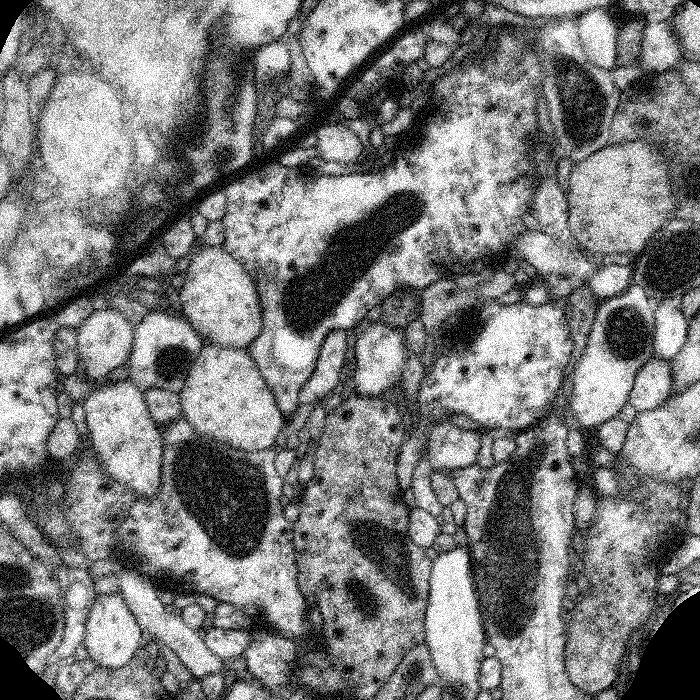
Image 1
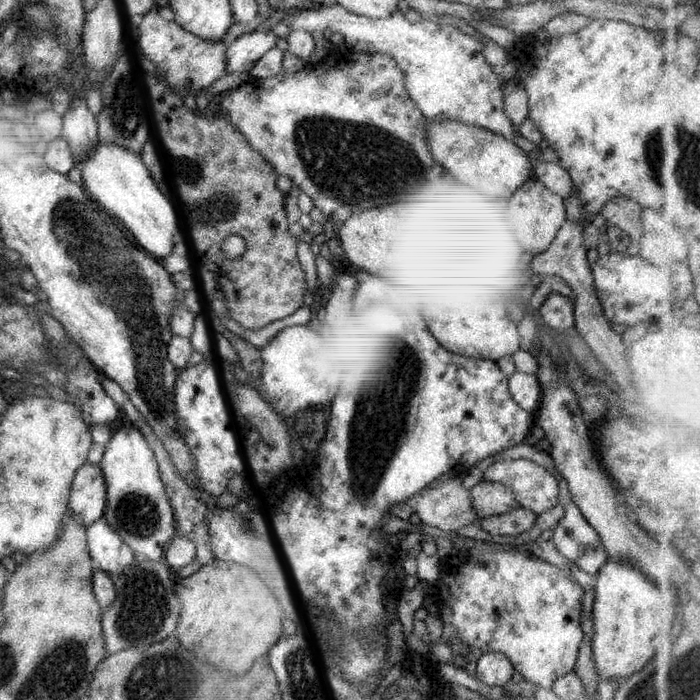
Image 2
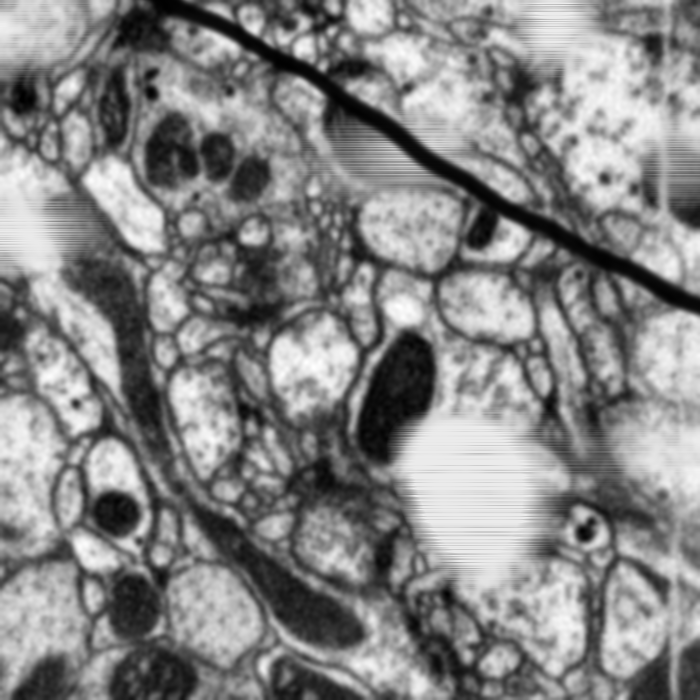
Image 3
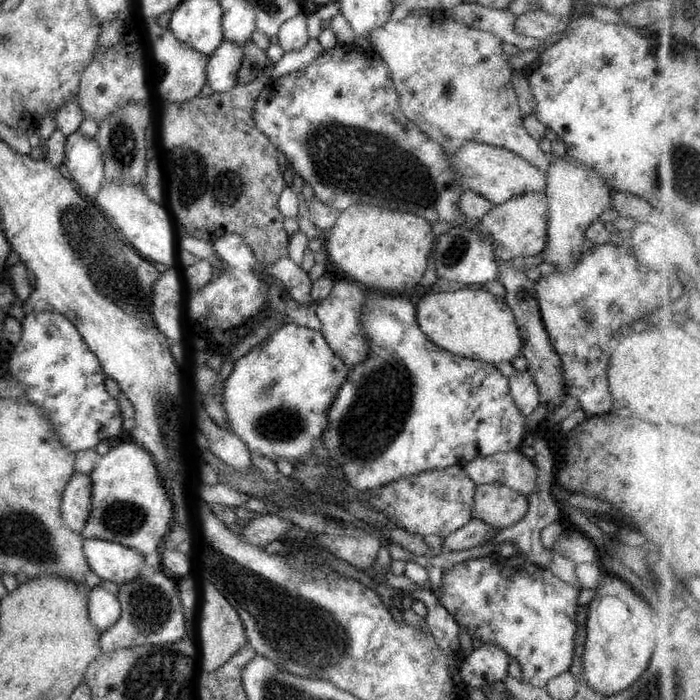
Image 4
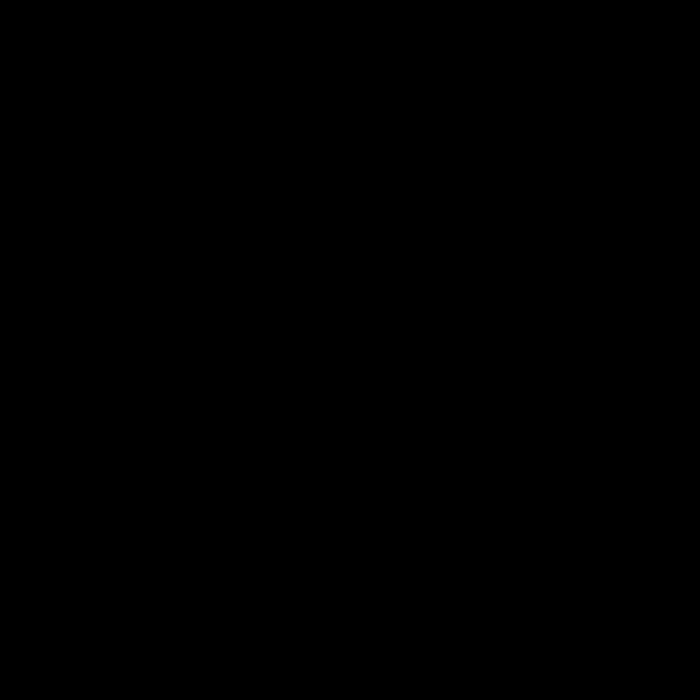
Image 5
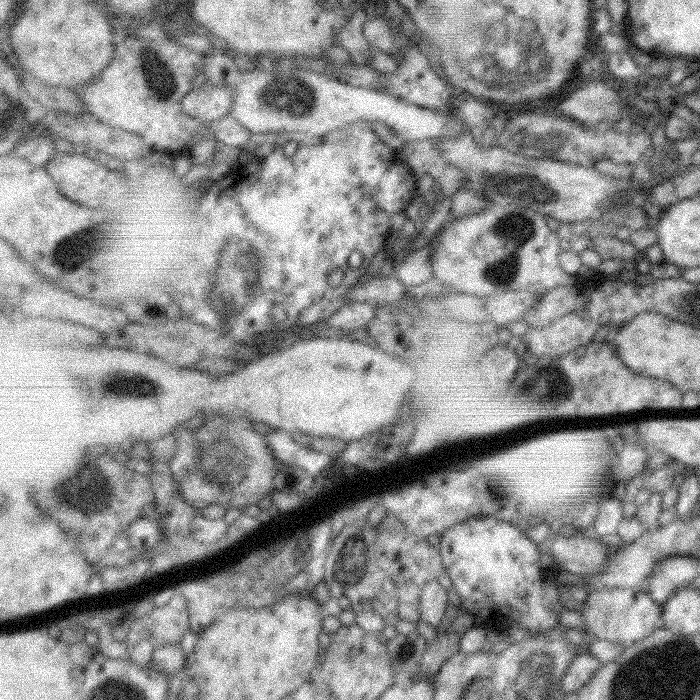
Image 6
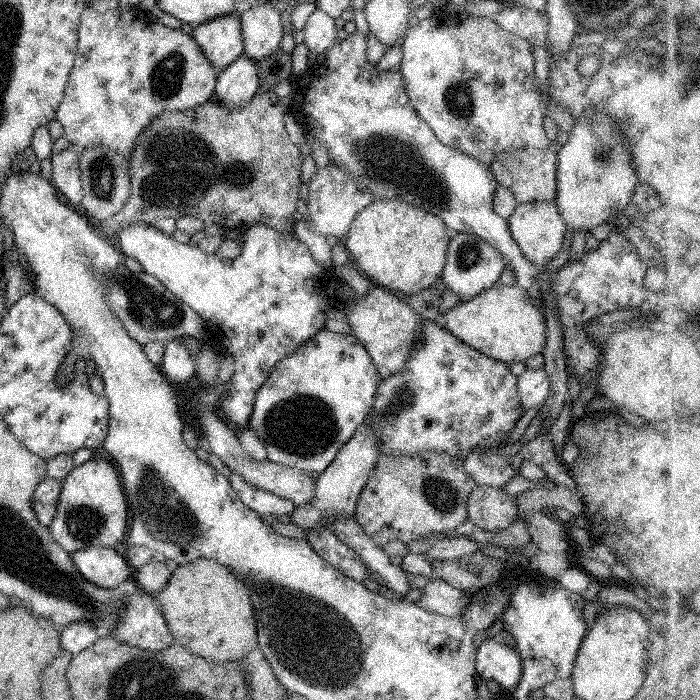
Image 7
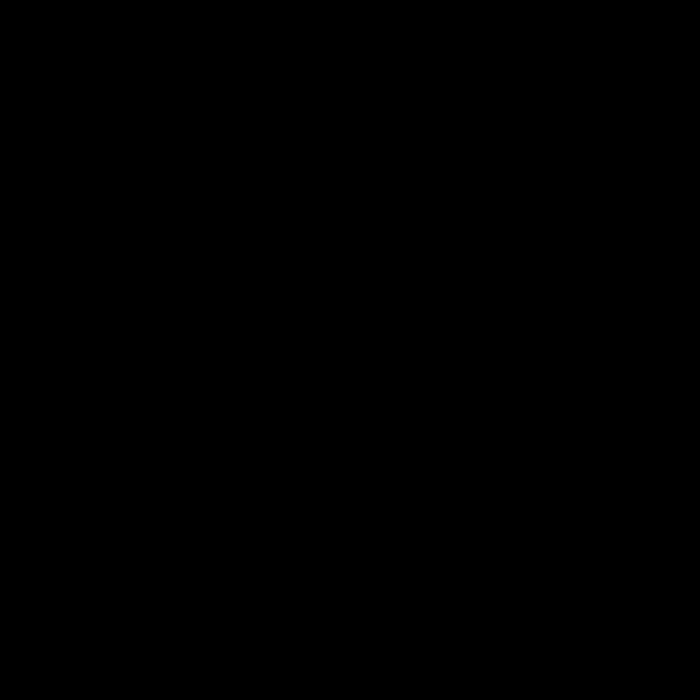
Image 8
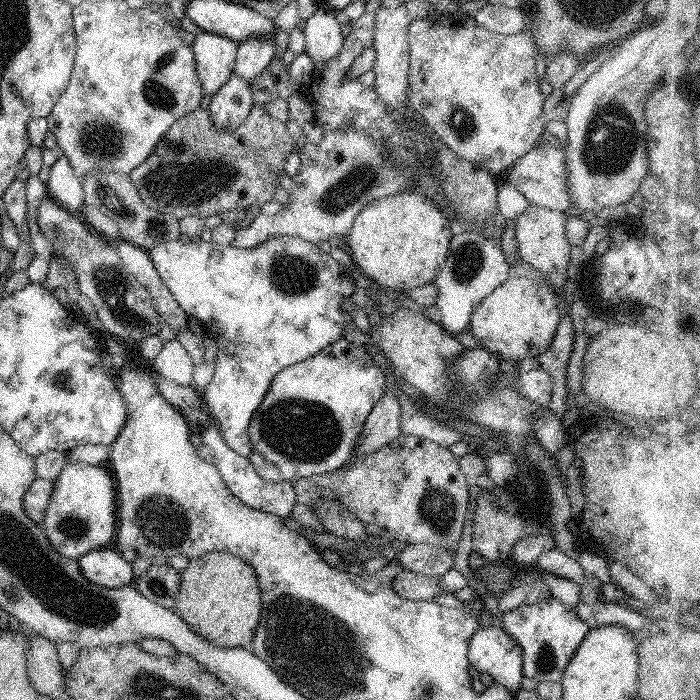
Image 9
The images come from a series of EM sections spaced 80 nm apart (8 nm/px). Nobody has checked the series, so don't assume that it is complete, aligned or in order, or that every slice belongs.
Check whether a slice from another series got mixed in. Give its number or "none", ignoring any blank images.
6

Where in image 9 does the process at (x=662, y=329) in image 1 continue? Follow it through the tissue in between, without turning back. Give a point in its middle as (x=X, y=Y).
(x=108, y=569)

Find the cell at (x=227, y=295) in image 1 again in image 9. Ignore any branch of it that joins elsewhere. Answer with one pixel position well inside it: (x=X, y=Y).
(x=518, y=321)

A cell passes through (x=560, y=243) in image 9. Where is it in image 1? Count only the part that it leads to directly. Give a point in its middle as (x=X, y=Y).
(x=104, y=337)

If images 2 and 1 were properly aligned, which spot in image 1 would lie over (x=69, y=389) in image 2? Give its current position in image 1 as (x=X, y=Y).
(x=616, y=480)

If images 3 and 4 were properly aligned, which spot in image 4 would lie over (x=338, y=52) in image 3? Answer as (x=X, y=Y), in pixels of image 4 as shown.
(x=329, y=36)

